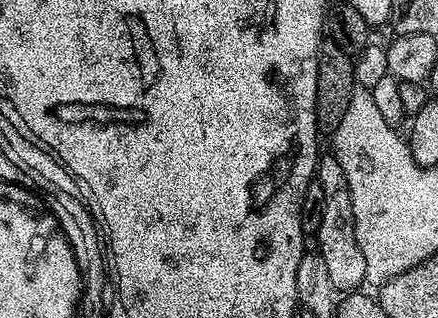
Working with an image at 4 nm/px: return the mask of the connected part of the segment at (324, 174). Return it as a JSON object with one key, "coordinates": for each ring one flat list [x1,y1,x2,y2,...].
{"coordinates":[[335,156,322,157,317,163,316,181,323,188,323,220,319,220,319,232,315,235,319,252,327,264,327,273,331,275,334,291,353,292,357,285,365,282,367,260,363,260,363,248,359,248,359,240,355,240,355,212,351,208,351,196,347,176]]}

